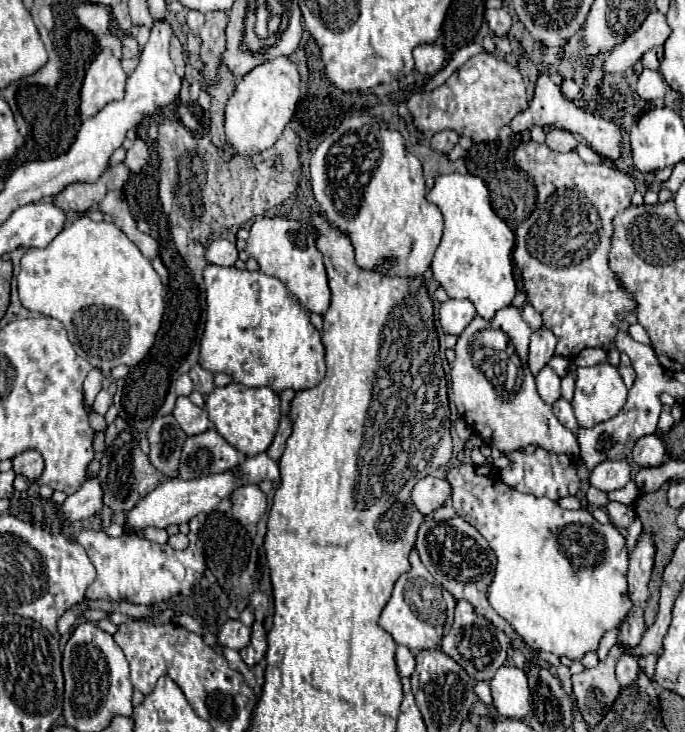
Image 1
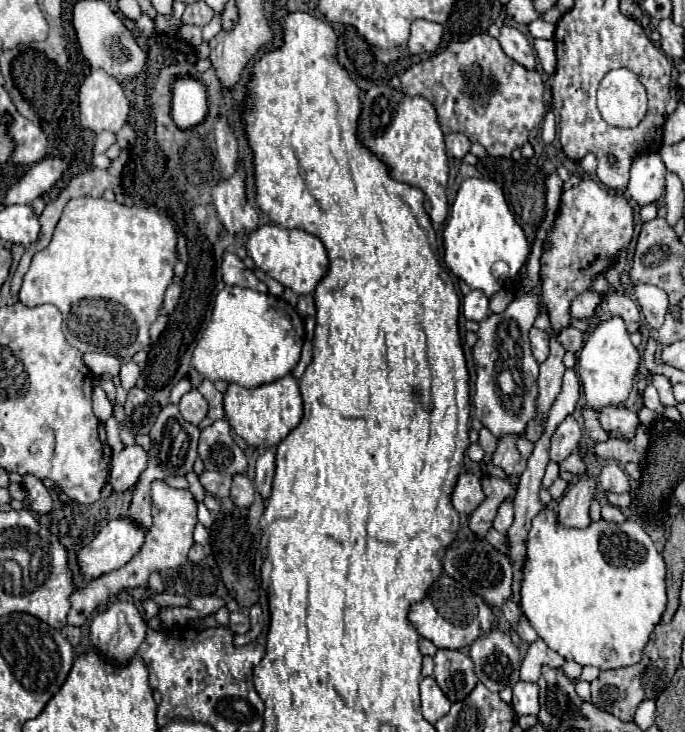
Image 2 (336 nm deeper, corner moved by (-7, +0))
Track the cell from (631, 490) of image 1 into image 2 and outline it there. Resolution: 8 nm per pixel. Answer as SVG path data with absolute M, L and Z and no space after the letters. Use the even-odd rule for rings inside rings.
M605 504L605 506L601 508L601 518L607 520L607 522L621 522L621 520L625 520L623 512L621 512L619 508L611 506L611 504Z

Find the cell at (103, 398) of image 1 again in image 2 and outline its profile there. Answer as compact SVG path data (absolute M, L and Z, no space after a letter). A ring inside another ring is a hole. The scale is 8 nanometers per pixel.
M99 386L93 388L93 412L101 422L105 422L113 414L113 404L109 402L107 394Z

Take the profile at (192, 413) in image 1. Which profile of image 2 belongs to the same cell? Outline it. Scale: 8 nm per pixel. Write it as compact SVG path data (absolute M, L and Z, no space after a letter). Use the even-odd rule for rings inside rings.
M193 388L191 392L187 392L181 402L179 402L179 410L181 410L181 416L191 422L191 424L199 424L205 416L207 416L207 402L205 398L199 394L197 388Z

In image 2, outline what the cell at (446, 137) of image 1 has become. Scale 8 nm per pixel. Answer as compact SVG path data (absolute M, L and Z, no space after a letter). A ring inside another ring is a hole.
M447 134L445 136L445 148L449 158L463 158L469 152L469 140L463 134Z

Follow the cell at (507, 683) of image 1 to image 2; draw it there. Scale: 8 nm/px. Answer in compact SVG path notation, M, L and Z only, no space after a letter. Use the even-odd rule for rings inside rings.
M519 680L513 686L513 710L517 716L539 712L539 688L533 682Z

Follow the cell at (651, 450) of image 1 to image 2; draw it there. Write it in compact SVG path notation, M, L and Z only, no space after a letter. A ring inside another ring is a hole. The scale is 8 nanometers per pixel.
M609 406L599 410L599 422L611 438L621 440L631 440L639 428L637 414L633 410L627 410L625 406Z

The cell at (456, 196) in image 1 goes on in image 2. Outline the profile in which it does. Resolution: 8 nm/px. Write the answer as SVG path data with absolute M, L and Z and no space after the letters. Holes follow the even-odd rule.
M467 178L459 186L455 202L451 206L451 216L443 232L443 246L443 260L447 268L457 278L467 282L471 290L481 290L487 298L493 298L493 294L501 288L499 278L493 274L495 264L497 268L499 260L507 262L507 278L513 278L527 262L531 252L525 232L515 222L515 216L505 202L503 188L494 180L482 178Z

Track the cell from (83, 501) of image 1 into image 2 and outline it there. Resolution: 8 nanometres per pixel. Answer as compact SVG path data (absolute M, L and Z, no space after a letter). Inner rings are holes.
M137 444L127 446L121 452L113 454L111 470L107 478L107 484L111 484L113 488L113 494L123 494L139 480L141 472L145 470L145 460L147 460L147 452Z

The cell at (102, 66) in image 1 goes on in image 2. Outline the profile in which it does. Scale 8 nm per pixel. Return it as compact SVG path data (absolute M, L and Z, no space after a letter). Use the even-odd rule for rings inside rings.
M93 70L79 88L79 122L93 132L119 132L127 122L129 102L115 76Z

